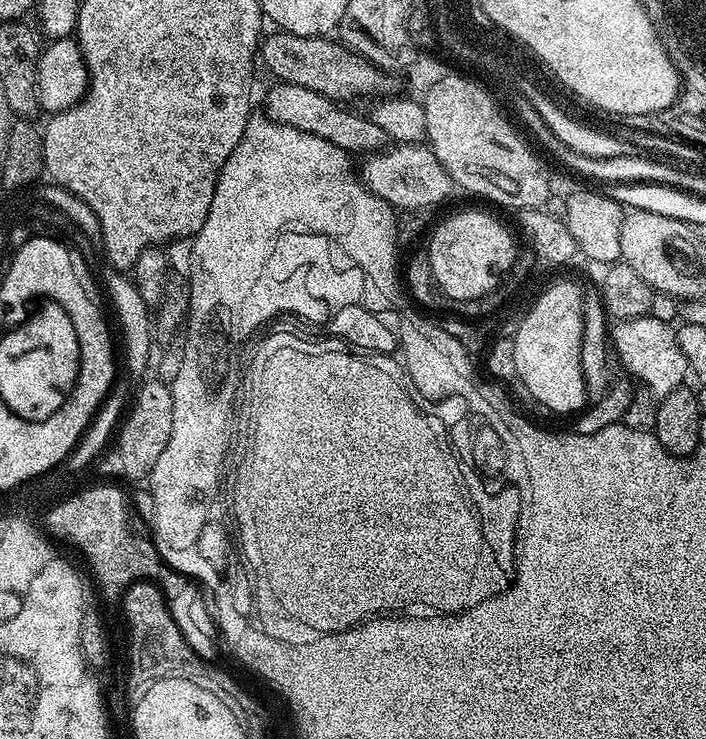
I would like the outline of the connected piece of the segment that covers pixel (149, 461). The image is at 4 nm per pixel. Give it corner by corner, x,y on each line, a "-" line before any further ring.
159,378
145,379
123,417
118,428
115,441
121,443
123,449
123,469
128,480
143,481
154,470
154,462
162,458
162,450
166,450
166,442
170,442
170,426
174,414
174,398
172,389

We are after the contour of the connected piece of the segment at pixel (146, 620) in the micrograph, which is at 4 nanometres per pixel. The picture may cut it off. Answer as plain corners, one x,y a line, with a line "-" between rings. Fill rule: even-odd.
136,581
124,592
120,606
130,626
126,688
130,698
128,710
132,716
139,712
146,691
154,681
162,678
186,678
186,682
208,688
229,701
239,698
239,682
226,669
219,668
219,663
202,659
187,644
172,616
167,597
158,584
153,581

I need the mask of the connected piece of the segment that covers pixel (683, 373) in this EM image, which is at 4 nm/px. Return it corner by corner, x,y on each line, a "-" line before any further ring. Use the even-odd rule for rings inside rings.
652,315
615,321
610,328
610,342
623,366
636,376
652,395
663,398
681,387
688,376
688,363
677,344
676,328

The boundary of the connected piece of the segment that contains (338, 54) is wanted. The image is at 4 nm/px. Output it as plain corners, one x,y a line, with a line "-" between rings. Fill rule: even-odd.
272,30
263,37
258,49
259,59
276,75
277,81
294,86
306,86
333,102
348,102
355,96
379,97
387,93
393,77
358,53
328,36
299,36
283,30

